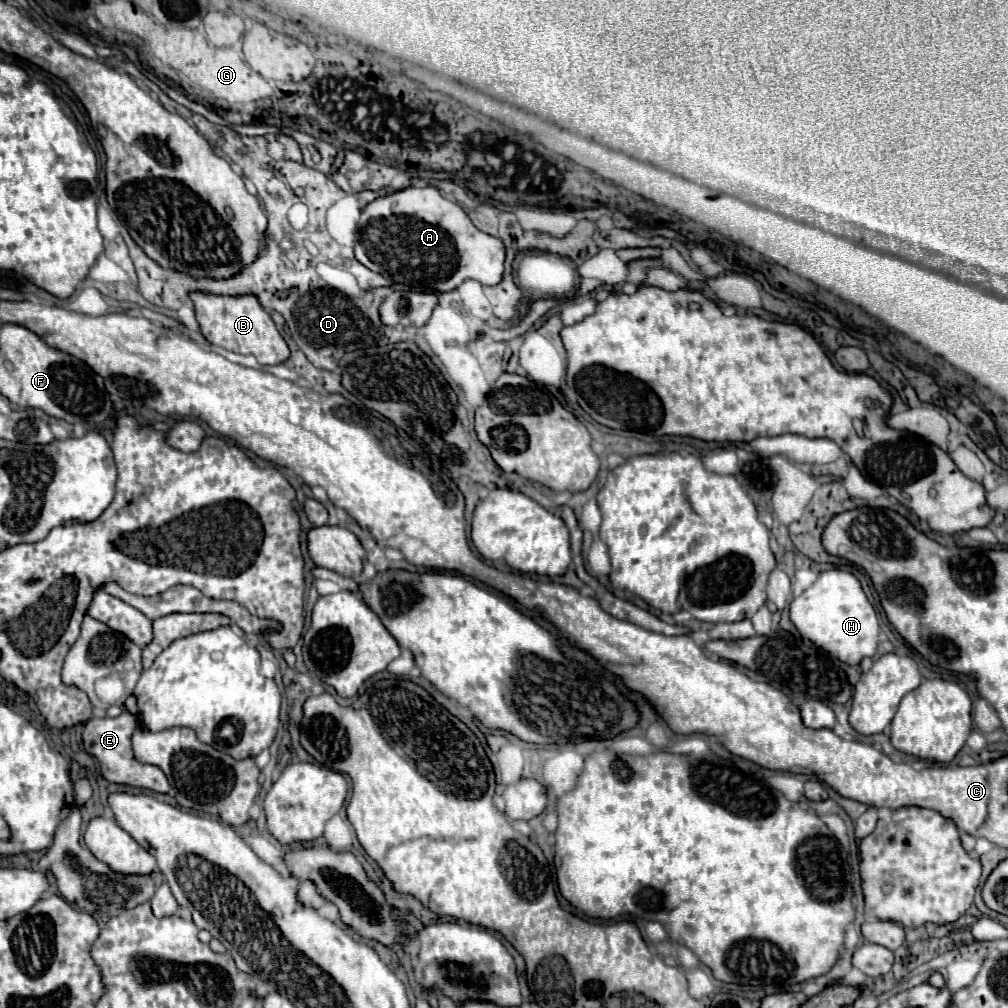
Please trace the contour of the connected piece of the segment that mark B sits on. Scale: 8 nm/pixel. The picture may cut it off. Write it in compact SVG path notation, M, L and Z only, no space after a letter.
M192 293L190 297L196 305L196 321L200 323L200 331L208 343L240 355L254 355L260 365L280 365L290 357L286 341L282 339L274 321L262 309L262 305L254 295L220 297L220 295Z

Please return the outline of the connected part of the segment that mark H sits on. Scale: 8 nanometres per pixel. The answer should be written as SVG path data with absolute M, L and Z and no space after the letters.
M830 569L820 573L800 597L790 603L790 621L796 625L802 637L828 651L832 657L848 665L858 665L864 657L874 657L878 647L878 617L870 605L860 581L842 569Z

